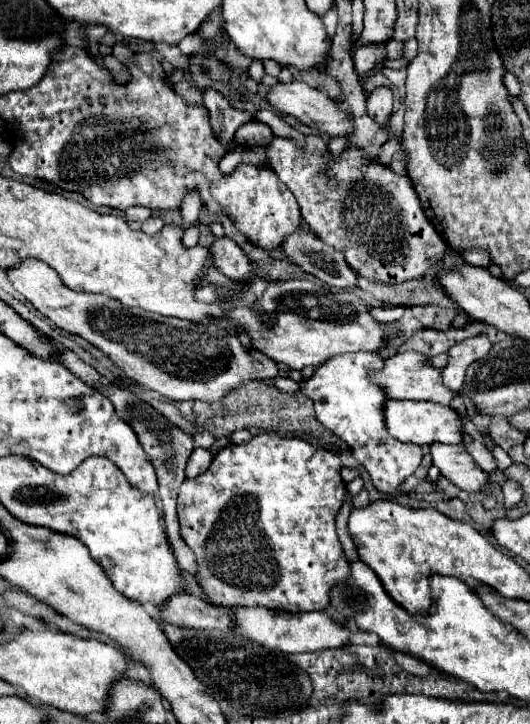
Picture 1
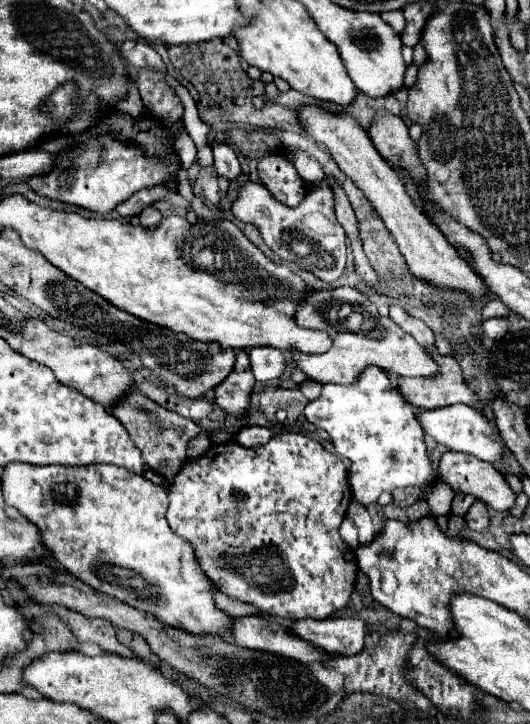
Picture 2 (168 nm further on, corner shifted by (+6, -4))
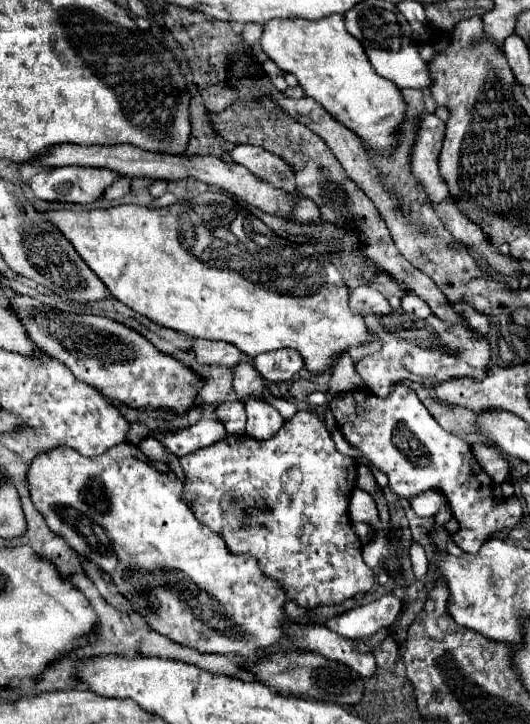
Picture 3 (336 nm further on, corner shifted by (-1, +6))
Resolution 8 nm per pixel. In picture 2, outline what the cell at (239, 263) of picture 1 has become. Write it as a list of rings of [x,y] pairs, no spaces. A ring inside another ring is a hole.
[[[246,352],[236,354],[236,364],[230,376],[216,386],[216,404],[226,412],[226,422],[220,430],[212,432],[212,442],[222,444],[236,436],[236,432],[246,426],[246,416],[250,410],[250,394],[254,388],[254,376],[250,370],[250,360]]]

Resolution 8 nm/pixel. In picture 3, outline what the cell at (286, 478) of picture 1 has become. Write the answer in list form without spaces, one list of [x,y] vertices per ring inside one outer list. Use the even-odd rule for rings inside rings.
[[[299,410],[269,440],[229,434],[221,442],[181,458],[181,468],[185,472],[183,498],[195,518],[221,534],[233,556],[249,554],[257,558],[261,572],[281,586],[287,600],[311,610],[341,604],[373,588],[375,574],[361,558],[361,540],[355,536],[347,514],[349,498],[357,484],[357,466],[351,456],[335,448],[331,432],[315,414]]]

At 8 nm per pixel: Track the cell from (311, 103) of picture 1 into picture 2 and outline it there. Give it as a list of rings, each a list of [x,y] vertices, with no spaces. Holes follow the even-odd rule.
[[[318,106],[298,108],[298,112],[300,112],[300,120],[304,124],[306,134],[314,138],[318,144],[324,144],[326,148],[330,148],[330,154],[340,166],[340,170],[370,200],[372,208],[378,212],[378,216],[384,220],[386,228],[394,236],[410,272],[434,286],[464,290],[472,294],[476,300],[482,300],[484,292],[488,290],[482,278],[476,272],[472,272],[472,266],[464,258],[458,256],[458,252],[448,244],[448,240],[428,220],[428,216],[418,206],[414,206],[412,198],[408,196],[402,184],[400,174],[394,168],[390,168],[386,160],[382,160],[370,136],[358,126],[358,122],[350,114],[330,114]]]

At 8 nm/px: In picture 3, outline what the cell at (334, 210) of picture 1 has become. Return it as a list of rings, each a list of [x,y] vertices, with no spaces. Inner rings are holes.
[[[251,145],[235,146],[229,154],[233,162],[249,168],[263,182],[269,182],[285,192],[295,192],[295,172],[283,158]]]

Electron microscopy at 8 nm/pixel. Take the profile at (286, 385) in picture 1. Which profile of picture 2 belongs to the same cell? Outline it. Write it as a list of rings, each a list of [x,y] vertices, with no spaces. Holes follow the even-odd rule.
[[[304,382],[302,386],[300,386],[300,390],[304,392],[304,396],[308,398],[308,400],[316,400],[316,398],[320,398],[320,392],[322,392],[322,384],[318,384],[318,382]]]

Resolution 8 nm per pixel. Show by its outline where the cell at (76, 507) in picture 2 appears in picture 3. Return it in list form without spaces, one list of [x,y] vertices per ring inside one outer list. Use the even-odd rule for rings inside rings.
[[[125,442],[125,444],[119,444],[113,450],[107,450],[105,454],[95,456],[95,458],[83,458],[73,448],[59,446],[59,448],[53,448],[53,450],[43,452],[43,454],[39,454],[39,456],[33,458],[33,462],[29,464],[29,470],[27,470],[27,482],[29,482],[29,492],[31,492],[31,498],[33,498],[33,504],[37,506],[37,510],[41,510],[47,526],[55,534],[59,534],[61,538],[65,538],[65,542],[79,556],[87,556],[89,562],[93,562],[95,566],[99,566],[103,572],[107,572],[111,576],[111,580],[115,582],[117,590],[131,602],[133,610],[139,612],[155,632],[171,638],[173,642],[177,642],[181,646],[189,646],[189,648],[193,648],[197,652],[235,654],[235,656],[243,656],[243,658],[249,658],[251,654],[261,652],[261,650],[273,646],[275,642],[279,642],[279,638],[281,638],[281,622],[283,622],[283,618],[287,618],[285,612],[283,612],[283,606],[287,602],[283,590],[273,580],[269,580],[269,578],[263,576],[263,572],[259,570],[255,558],[229,554],[229,550],[225,548],[223,538],[219,534],[215,534],[213,530],[209,530],[207,526],[199,524],[197,518],[193,516],[193,512],[189,510],[189,506],[183,502],[183,498],[181,498],[181,490],[183,490],[181,480],[171,470],[169,472],[167,470],[161,472],[159,466],[155,462],[151,462],[139,450],[139,446],[135,446],[131,442]]]

